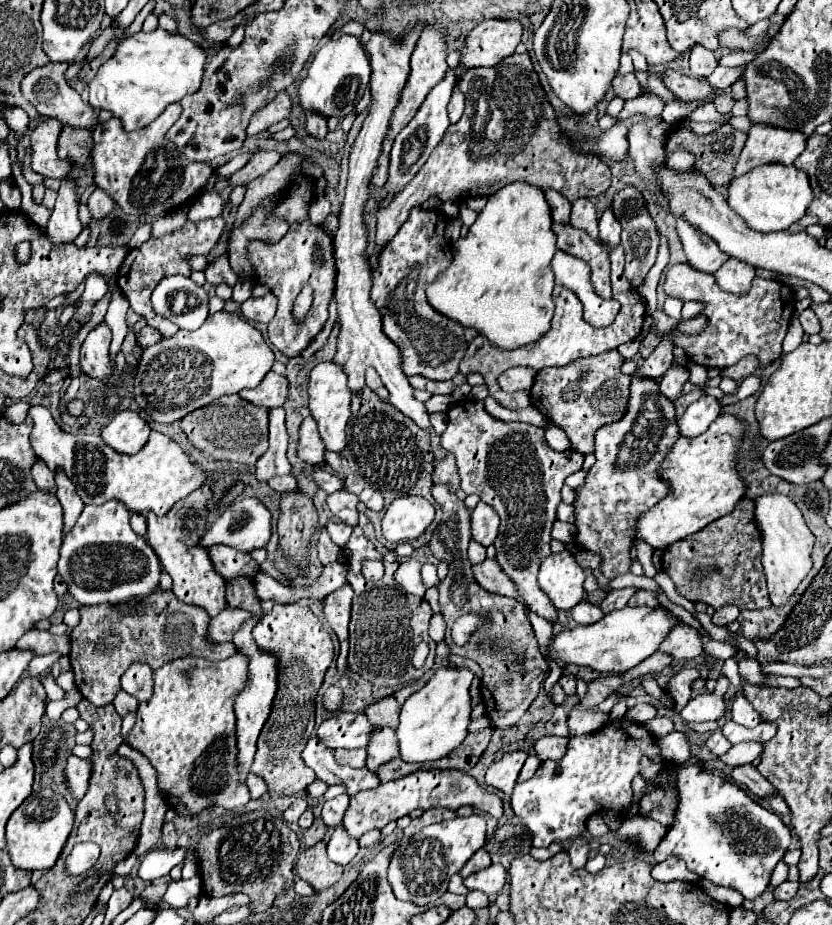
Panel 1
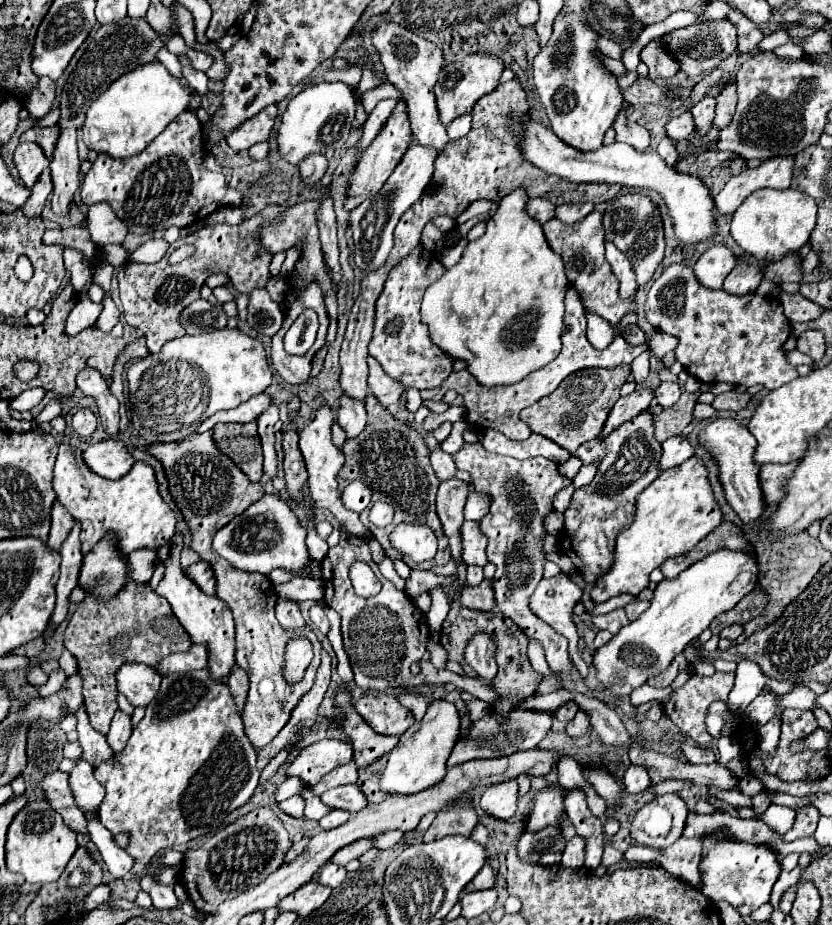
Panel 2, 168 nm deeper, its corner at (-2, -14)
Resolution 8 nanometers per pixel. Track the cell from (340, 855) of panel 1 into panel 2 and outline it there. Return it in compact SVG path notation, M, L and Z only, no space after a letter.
M329 862L327 866L323 866L317 874L317 880L325 886L331 886L331 888L337 888L347 876L347 868L345 866L339 866L339 864L333 864Z

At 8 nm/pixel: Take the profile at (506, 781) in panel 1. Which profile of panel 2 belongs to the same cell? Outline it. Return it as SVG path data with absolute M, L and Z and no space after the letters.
M517 780L493 784L483 792L481 806L489 816L499 820L509 820L517 810L517 796L519 796Z

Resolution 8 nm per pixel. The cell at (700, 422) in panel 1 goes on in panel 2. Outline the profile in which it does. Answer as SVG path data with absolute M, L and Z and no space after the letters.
M671 436L669 440L665 440L663 444L663 456L661 456L661 470L673 468L683 464L687 458L691 458L695 454L695 448L689 440L689 436Z

